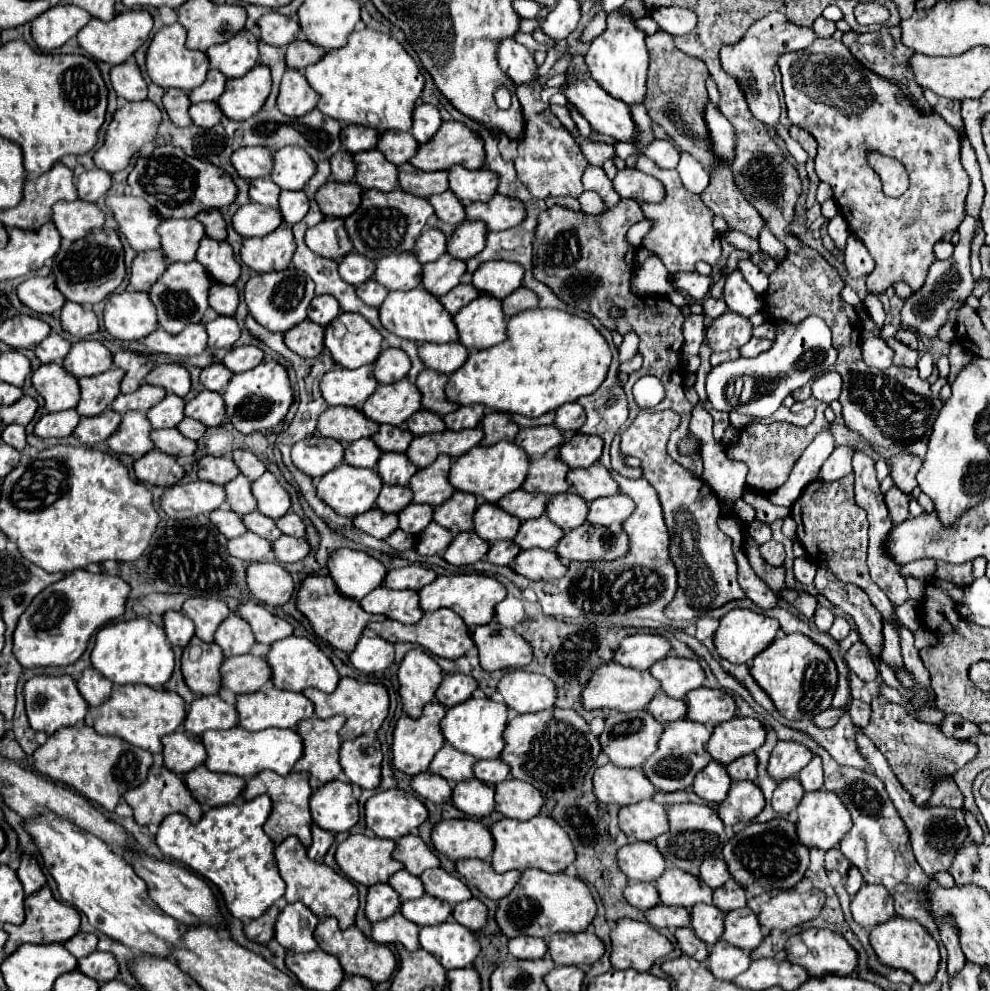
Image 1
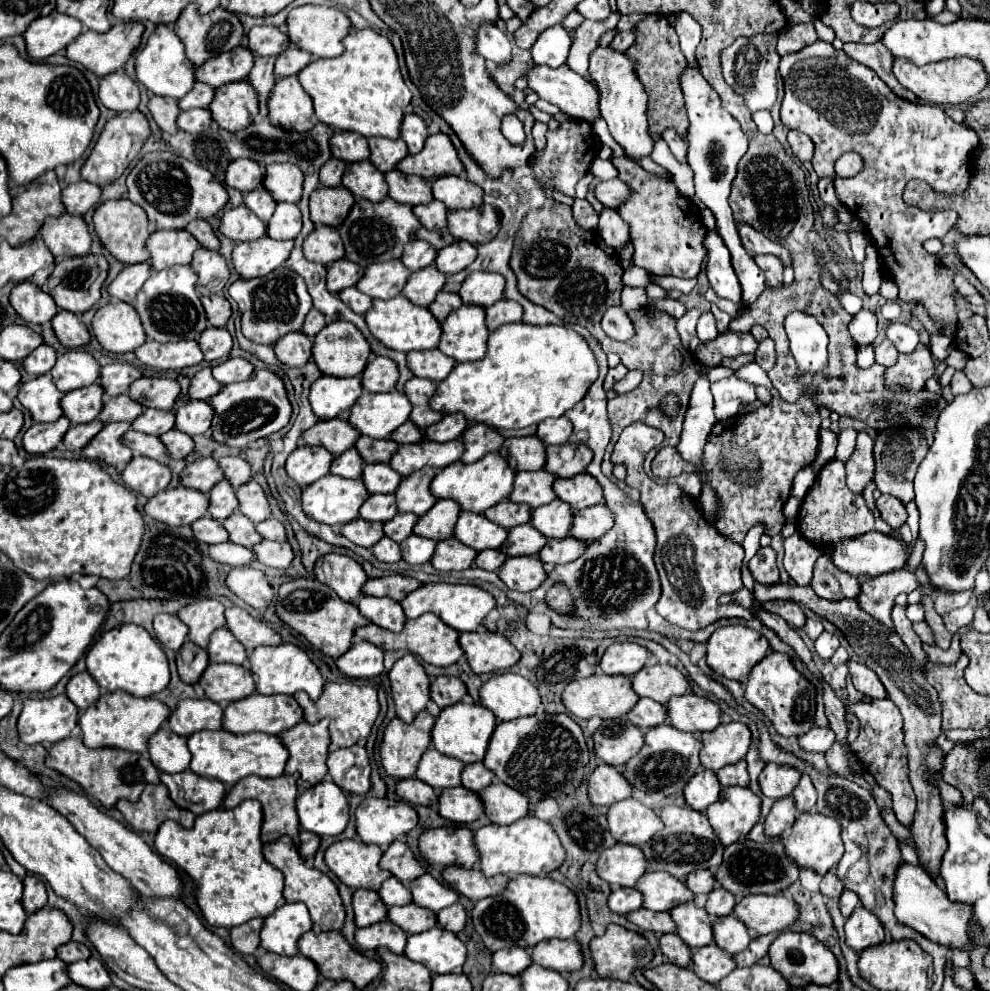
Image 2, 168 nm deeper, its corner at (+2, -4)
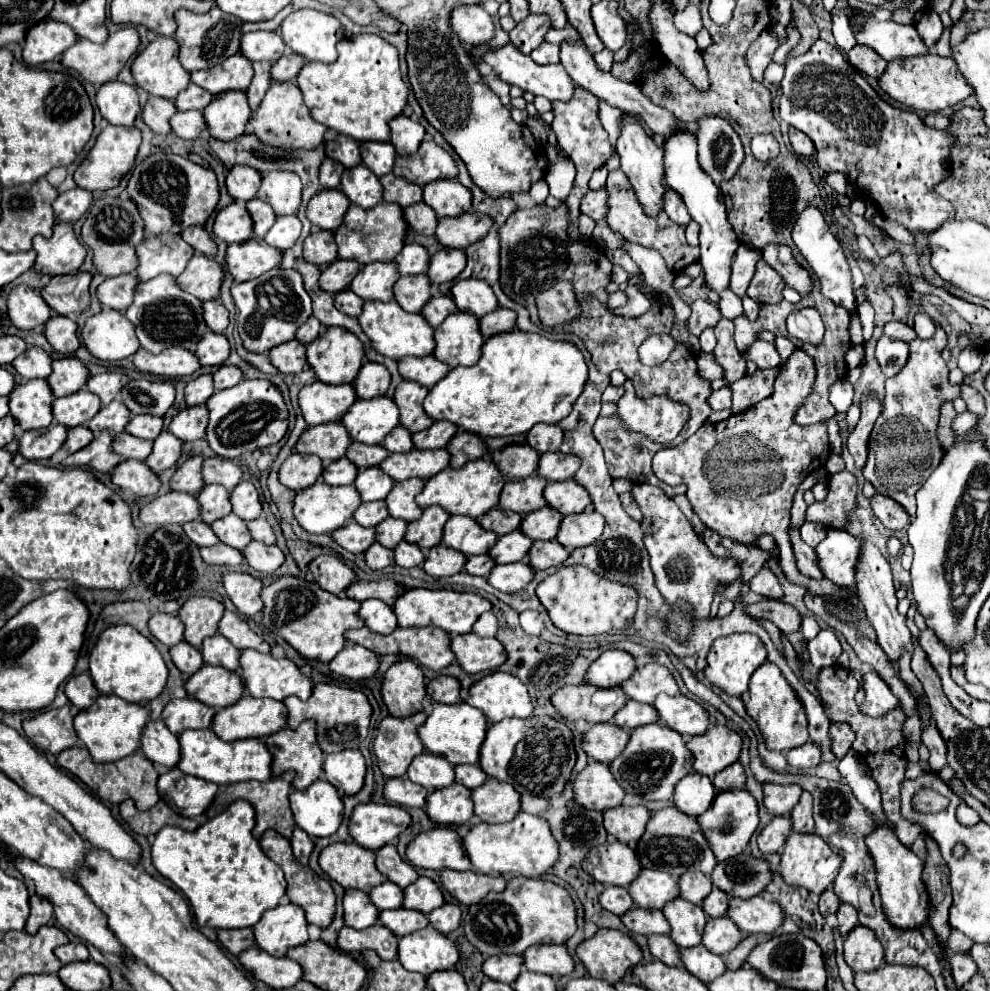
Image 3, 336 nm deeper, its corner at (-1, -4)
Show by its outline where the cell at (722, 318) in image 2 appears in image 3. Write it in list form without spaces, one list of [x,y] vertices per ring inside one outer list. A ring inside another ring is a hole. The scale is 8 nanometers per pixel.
[[[722,318],[714,330],[716,330],[718,344],[716,344],[712,354],[714,354],[716,364],[720,364],[722,370],[724,370],[726,384],[732,386],[734,382],[738,382],[740,378],[746,376],[746,360],[736,350],[736,344],[734,344],[734,324],[730,320]]]

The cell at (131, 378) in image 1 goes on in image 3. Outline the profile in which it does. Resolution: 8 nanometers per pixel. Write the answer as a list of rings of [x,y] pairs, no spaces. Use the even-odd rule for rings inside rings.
[[[102,372],[102,374],[88,378],[86,390],[96,394],[102,400],[102,406],[106,406],[112,398],[116,398],[116,394],[122,390],[126,380],[128,378],[120,372]]]

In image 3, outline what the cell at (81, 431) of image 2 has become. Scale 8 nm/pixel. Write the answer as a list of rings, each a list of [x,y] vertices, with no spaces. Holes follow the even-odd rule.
[[[76,426],[76,428],[70,428],[68,430],[68,438],[66,438],[66,444],[64,448],[72,454],[72,452],[78,452],[80,448],[84,448],[86,444],[92,442],[92,432],[86,428],[86,426]]]

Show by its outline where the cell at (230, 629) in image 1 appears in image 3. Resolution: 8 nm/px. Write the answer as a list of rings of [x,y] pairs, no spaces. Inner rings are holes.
[[[216,634],[212,638],[206,638],[202,648],[202,658],[206,660],[206,664],[210,666],[222,666],[230,672],[238,670],[238,658],[240,658],[240,650],[236,650],[228,640],[224,640],[224,636]]]

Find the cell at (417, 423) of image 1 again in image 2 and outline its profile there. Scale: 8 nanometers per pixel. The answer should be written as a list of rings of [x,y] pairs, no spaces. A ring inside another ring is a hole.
[[[407,420],[405,424],[401,424],[401,428],[397,428],[391,438],[397,444],[413,444],[413,442],[421,442],[423,440],[423,430],[417,428],[411,420]]]

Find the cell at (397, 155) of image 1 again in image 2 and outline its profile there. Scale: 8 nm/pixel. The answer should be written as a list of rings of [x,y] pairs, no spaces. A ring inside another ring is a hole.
[[[381,136],[369,138],[369,148],[371,148],[369,160],[377,168],[381,168],[381,172],[393,170],[395,164],[401,162],[409,154],[409,150],[405,148],[405,142],[401,138],[397,138],[397,140],[385,140]]]

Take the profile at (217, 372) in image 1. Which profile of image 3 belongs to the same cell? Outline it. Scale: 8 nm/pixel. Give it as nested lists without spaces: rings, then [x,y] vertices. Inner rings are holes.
[[[202,374],[186,384],[186,406],[200,406],[214,394],[212,376]]]

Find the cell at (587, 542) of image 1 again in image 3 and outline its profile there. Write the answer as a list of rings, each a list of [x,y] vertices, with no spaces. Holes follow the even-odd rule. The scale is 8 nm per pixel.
[[[556,540],[550,542],[534,542],[530,552],[528,552],[528,564],[534,570],[544,570],[550,566],[558,566],[568,558],[568,552],[562,544]]]

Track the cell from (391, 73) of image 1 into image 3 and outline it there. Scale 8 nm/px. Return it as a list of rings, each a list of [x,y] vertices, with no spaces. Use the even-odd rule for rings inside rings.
[[[360,34],[360,36],[340,40],[338,42],[338,60],[334,64],[308,62],[300,70],[296,82],[302,90],[304,104],[308,106],[310,116],[316,122],[324,124],[326,128],[336,130],[338,134],[350,136],[358,142],[362,142],[362,140],[388,142],[390,140],[388,122],[402,112],[402,108],[406,106],[406,96],[408,96],[408,86],[404,84],[404,80],[400,76],[400,68],[398,68],[398,50],[376,34]]]

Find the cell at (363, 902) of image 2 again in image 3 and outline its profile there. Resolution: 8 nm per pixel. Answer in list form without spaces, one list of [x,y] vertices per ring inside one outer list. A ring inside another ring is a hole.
[[[348,890],[342,898],[344,906],[344,924],[352,926],[354,930],[364,930],[378,920],[378,910],[370,902],[366,892],[360,890]]]

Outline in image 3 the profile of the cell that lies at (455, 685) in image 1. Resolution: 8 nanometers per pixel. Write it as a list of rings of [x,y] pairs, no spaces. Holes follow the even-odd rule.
[[[438,676],[430,680],[426,686],[426,692],[434,702],[440,702],[440,704],[460,702],[460,682],[450,676]]]

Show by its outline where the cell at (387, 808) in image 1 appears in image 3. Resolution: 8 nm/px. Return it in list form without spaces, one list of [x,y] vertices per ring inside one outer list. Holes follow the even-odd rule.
[[[358,804],[350,816],[348,832],[356,844],[368,850],[380,850],[398,838],[410,824],[410,814],[392,804]]]

